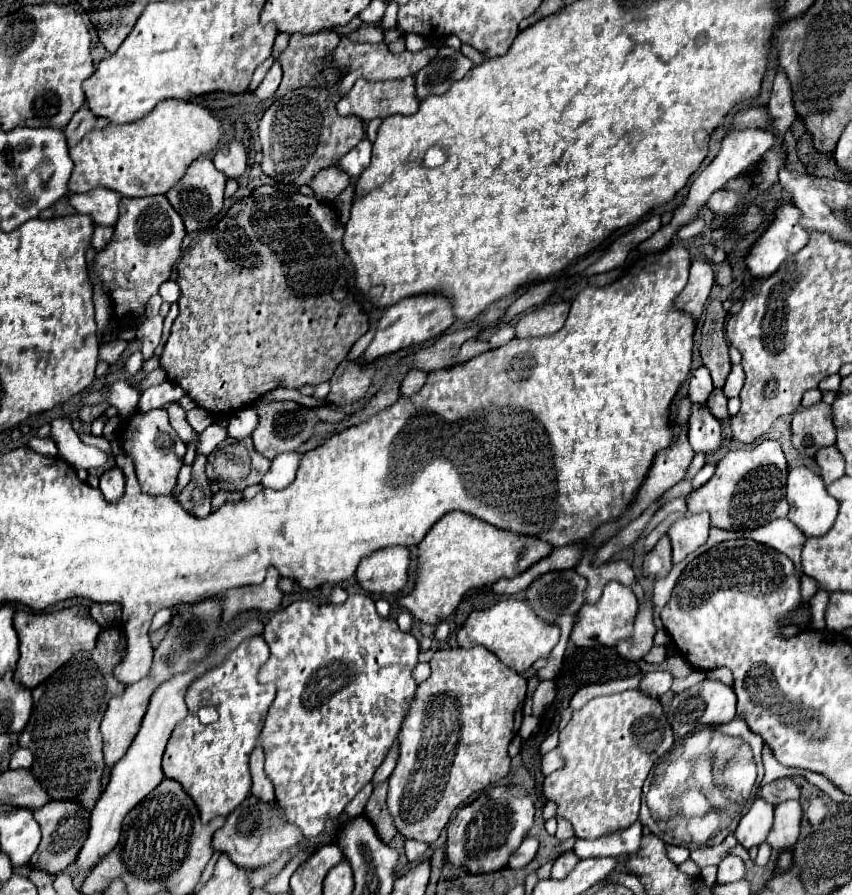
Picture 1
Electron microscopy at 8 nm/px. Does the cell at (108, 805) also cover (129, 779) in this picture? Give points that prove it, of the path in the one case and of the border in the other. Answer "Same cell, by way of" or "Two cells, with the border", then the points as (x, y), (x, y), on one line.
Same cell, by way of (127, 799)

